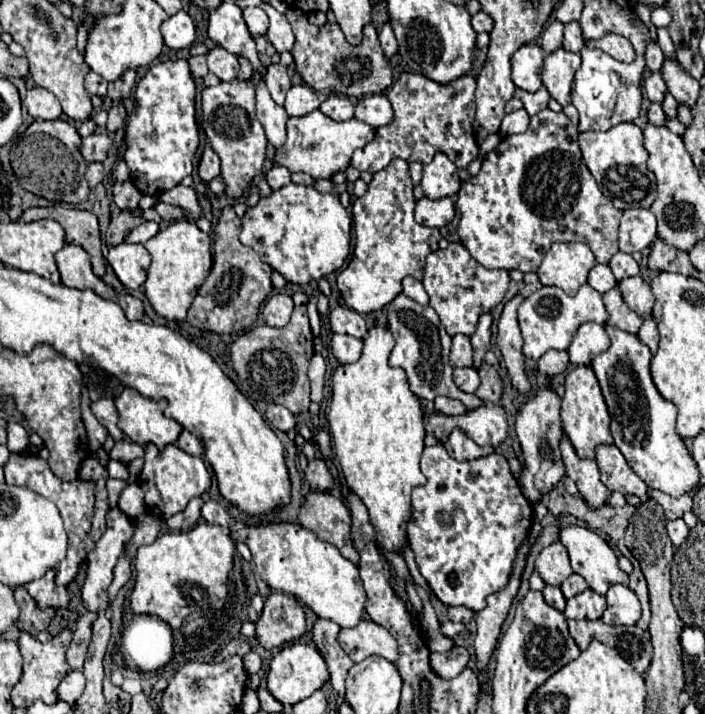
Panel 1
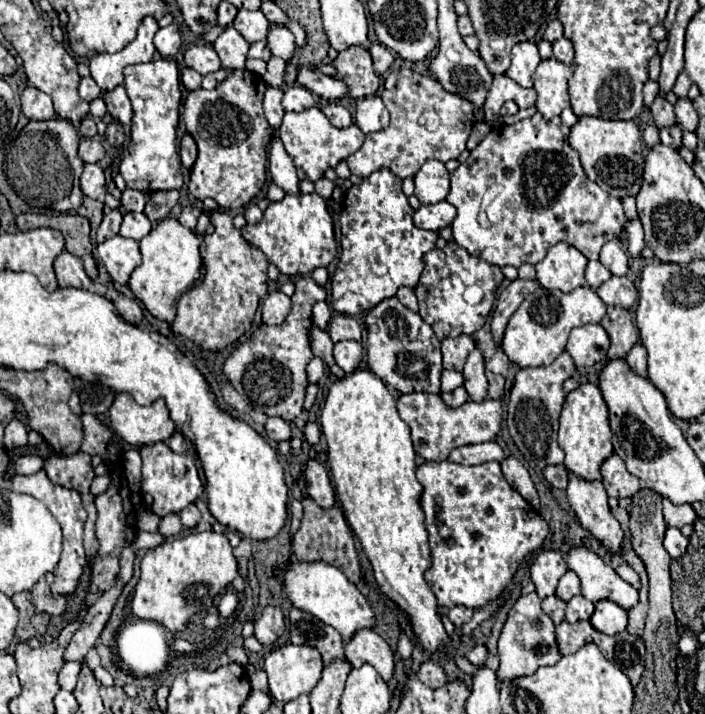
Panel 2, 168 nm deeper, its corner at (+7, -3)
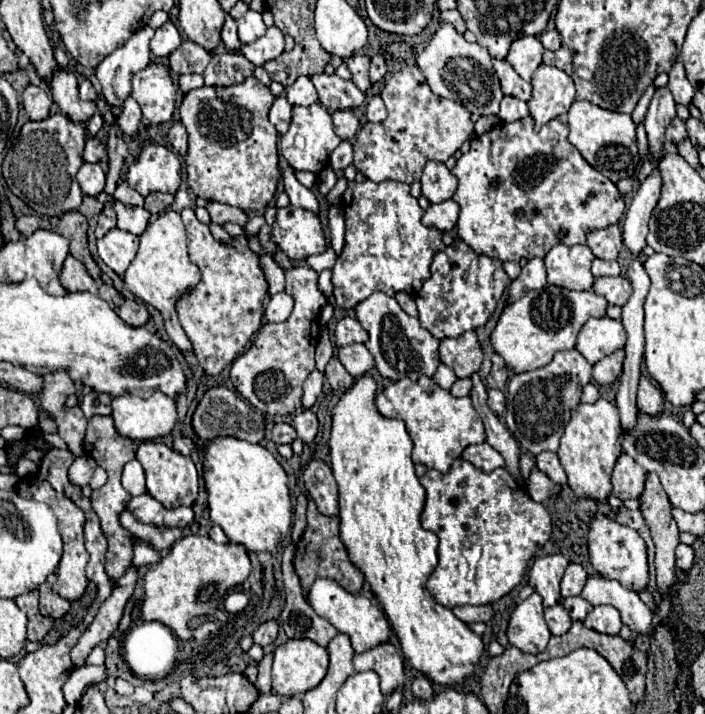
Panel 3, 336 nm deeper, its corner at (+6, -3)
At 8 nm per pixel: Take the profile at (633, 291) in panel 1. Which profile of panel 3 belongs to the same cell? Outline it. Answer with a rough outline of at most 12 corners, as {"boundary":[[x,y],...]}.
{"boundary":[[597,278],[593,292],[623,306],[633,288],[627,278]]}

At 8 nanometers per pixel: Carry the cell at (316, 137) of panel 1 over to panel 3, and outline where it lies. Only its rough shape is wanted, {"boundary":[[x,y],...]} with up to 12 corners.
{"boundary":[[319,102],[293,106],[281,154],[319,174],[341,138]]}

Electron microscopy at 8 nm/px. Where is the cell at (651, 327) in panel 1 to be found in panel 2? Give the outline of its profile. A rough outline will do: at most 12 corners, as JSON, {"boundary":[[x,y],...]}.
{"boundary":[[632,346],[626,360],[634,372],[646,378],[646,348]]}

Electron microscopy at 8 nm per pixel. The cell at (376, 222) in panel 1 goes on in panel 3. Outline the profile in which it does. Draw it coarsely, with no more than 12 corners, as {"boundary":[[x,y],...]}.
{"boundary":[[349,182],[337,306],[415,296],[445,248],[405,182]]}

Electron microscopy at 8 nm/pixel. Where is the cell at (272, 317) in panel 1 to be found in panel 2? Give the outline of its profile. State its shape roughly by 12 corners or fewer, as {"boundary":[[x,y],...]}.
{"boundary":[[280,290],[262,300],[262,322],[282,324],[290,298]]}

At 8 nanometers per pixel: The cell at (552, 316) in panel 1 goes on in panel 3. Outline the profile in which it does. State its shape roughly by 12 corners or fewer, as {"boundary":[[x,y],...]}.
{"boundary":[[531,290],[505,306],[491,346],[513,372],[549,364],[605,316],[593,290]]}

